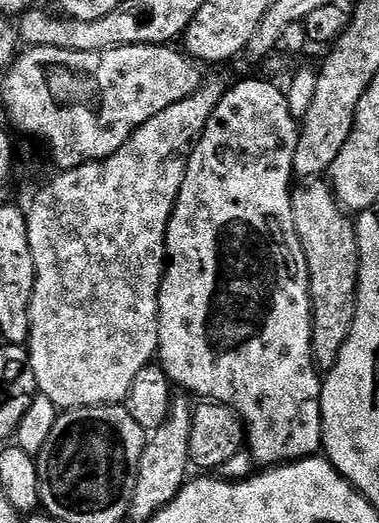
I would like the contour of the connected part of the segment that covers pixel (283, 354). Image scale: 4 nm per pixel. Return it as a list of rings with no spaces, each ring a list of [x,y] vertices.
[[[247,79],[232,86],[221,97],[209,117],[209,125],[197,141],[187,162],[185,177],[181,181],[179,196],[167,230],[167,266],[163,268],[163,280],[159,286],[159,350],[157,362],[171,378],[176,388],[184,387],[186,394],[200,395],[203,401],[220,403],[239,414],[245,424],[245,443],[251,458],[259,465],[296,463],[298,459],[310,459],[320,454],[323,445],[323,418],[321,417],[321,393],[323,379],[311,349],[311,291],[307,262],[297,237],[293,221],[293,153],[297,149],[300,124],[289,109],[289,101],[282,90],[263,79]]]

